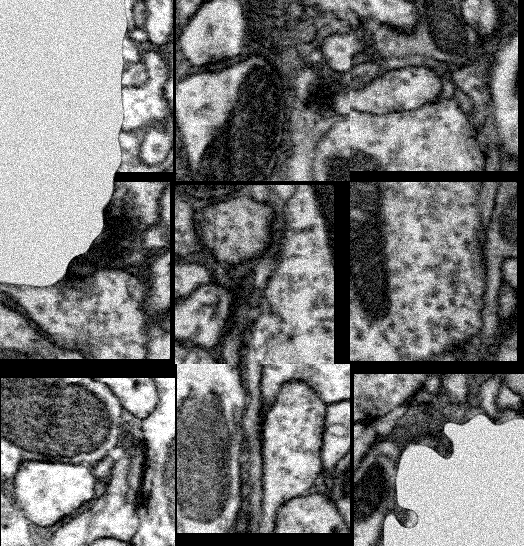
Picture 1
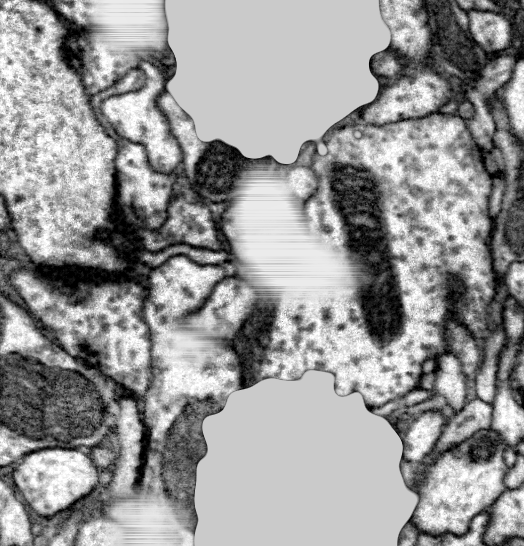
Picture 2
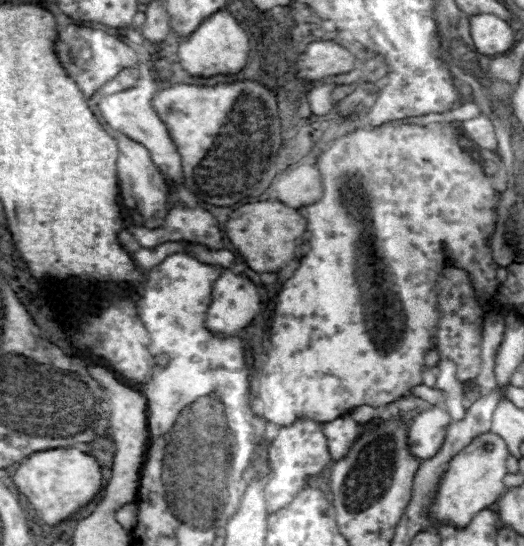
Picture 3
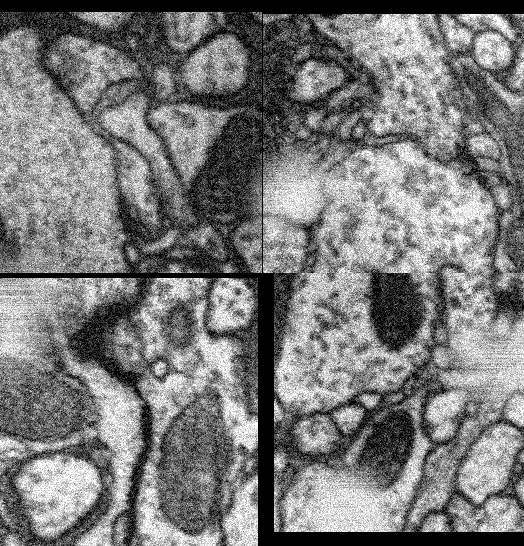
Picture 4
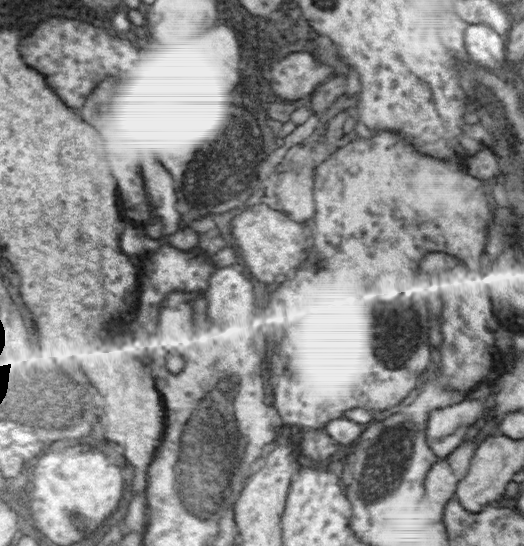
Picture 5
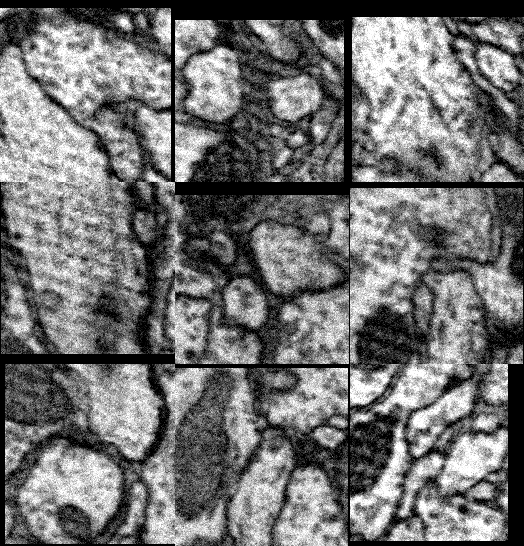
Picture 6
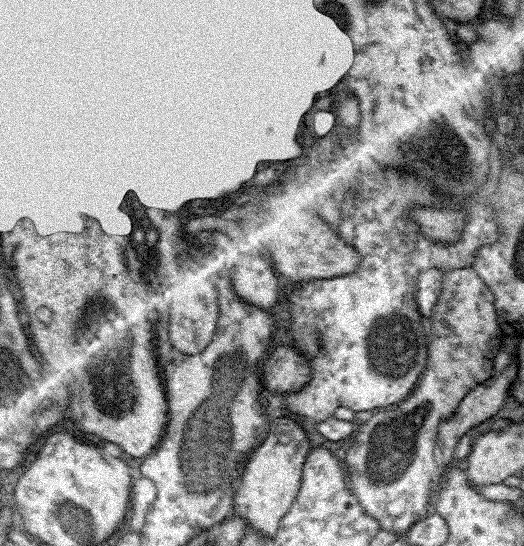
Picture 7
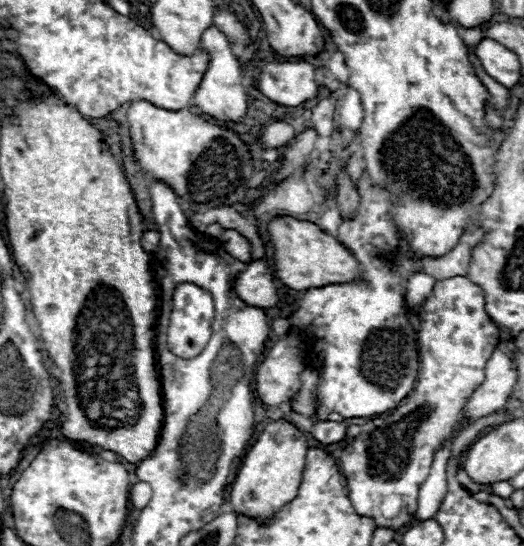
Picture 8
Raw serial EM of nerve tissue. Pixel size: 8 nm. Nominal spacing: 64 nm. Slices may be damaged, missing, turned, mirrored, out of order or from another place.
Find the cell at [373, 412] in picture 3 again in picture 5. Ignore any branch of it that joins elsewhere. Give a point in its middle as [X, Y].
[361, 416]

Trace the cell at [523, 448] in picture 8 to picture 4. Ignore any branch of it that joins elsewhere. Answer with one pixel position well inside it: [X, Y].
[487, 470]

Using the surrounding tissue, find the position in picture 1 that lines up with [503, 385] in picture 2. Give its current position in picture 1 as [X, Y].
[507, 395]

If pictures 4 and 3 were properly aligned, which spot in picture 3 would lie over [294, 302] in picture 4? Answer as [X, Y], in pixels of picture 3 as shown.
[283, 317]

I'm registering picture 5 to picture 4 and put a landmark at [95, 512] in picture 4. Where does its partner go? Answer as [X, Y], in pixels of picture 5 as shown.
[109, 505]

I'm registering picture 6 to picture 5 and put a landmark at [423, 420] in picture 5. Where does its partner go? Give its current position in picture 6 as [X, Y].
[398, 417]

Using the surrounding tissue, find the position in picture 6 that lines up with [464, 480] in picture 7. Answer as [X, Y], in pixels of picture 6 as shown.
[442, 480]

